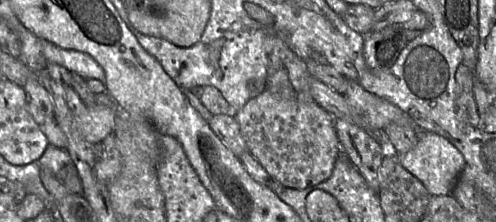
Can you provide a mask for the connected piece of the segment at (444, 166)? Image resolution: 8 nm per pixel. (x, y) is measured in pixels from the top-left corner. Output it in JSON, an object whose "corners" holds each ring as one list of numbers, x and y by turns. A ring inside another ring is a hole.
{"corners":[[429,131,418,133,415,147,397,157,401,165,424,184,431,196,451,194,465,165,463,155,456,147,442,136]]}

